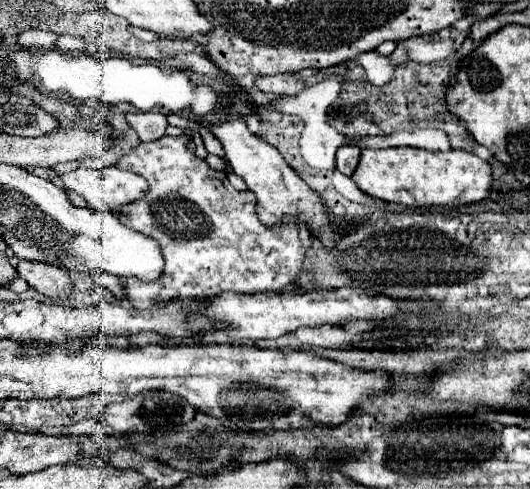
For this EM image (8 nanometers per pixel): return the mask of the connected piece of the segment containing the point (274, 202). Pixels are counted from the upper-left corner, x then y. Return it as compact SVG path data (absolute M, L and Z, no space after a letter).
M225 119L225 121L197 121L197 123L221 141L225 159L229 161L231 169L239 177L243 177L243 181L247 183L247 189L257 195L257 215L259 215L261 223L277 223L277 221L287 221L287 219L297 221L299 219L299 221L307 223L307 227L327 245L331 245L339 237L337 229L333 229L327 221L321 197L317 197L305 185L305 181L285 163L285 159L281 157L277 147L273 147L259 135L253 135L247 129L245 121Z

